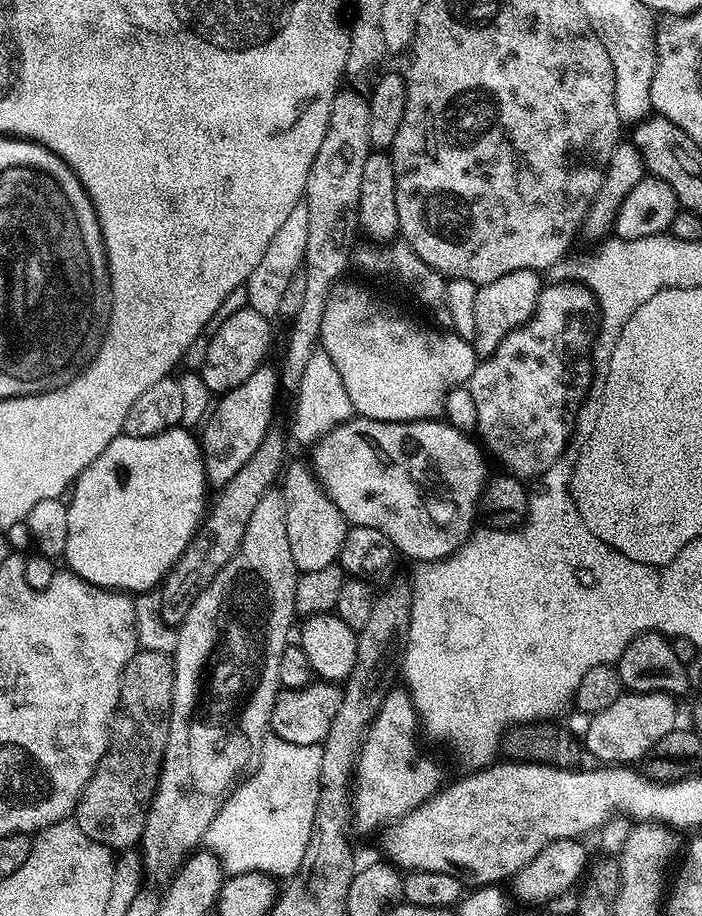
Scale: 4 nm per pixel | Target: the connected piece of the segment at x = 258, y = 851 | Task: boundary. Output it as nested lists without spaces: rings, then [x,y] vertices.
[[[269,735],[265,739],[260,746],[258,763],[254,771],[243,783],[233,788],[232,795],[218,810],[214,822],[210,822],[208,833],[203,838],[207,851],[214,853],[220,859],[220,864],[228,876],[247,872],[265,872],[267,876],[277,878],[293,876],[310,842],[310,834],[314,826],[314,810],[320,793],[321,770],[321,745],[294,746],[290,742],[279,740],[274,735]]]

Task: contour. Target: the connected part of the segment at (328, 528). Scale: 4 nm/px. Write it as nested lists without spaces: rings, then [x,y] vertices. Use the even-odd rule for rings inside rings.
[[[300,460],[291,464],[292,461],[282,472],[282,491],[286,498],[286,535],[290,538],[290,554],[294,554],[294,562],[300,572],[322,570],[322,566],[330,566],[339,561],[342,542],[346,538],[350,525],[320,485],[320,479],[316,476],[313,465],[308,462],[303,464]]]

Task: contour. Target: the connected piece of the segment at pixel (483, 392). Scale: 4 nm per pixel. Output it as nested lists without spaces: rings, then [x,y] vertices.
[[[552,282],[552,285],[541,287],[540,298],[536,303],[536,310],[531,319],[527,321],[521,328],[516,328],[511,332],[505,340],[502,341],[497,348],[492,351],[490,356],[483,357],[477,363],[474,374],[469,378],[466,387],[470,390],[471,396],[474,397],[474,407],[478,410],[478,422],[475,431],[480,432],[479,439],[482,441],[483,447],[489,453],[492,452],[505,464],[507,471],[517,478],[539,478],[543,476],[546,470],[550,470],[550,466],[554,466],[556,459],[564,452],[564,447],[572,438],[572,429],[576,426],[576,416],[580,413],[580,406],[584,403],[584,397],[588,395],[588,387],[592,385],[593,366],[591,359],[585,358],[591,353],[594,347],[594,329],[598,324],[598,305],[596,297],[587,286],[579,285],[575,282]]]

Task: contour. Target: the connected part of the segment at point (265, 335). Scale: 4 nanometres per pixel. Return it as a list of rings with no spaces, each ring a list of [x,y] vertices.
[[[242,306],[222,320],[215,325],[216,333],[209,338],[208,349],[204,352],[204,365],[198,368],[198,375],[213,394],[223,394],[242,386],[242,382],[269,359],[268,347],[272,344],[273,321],[249,306]]]

